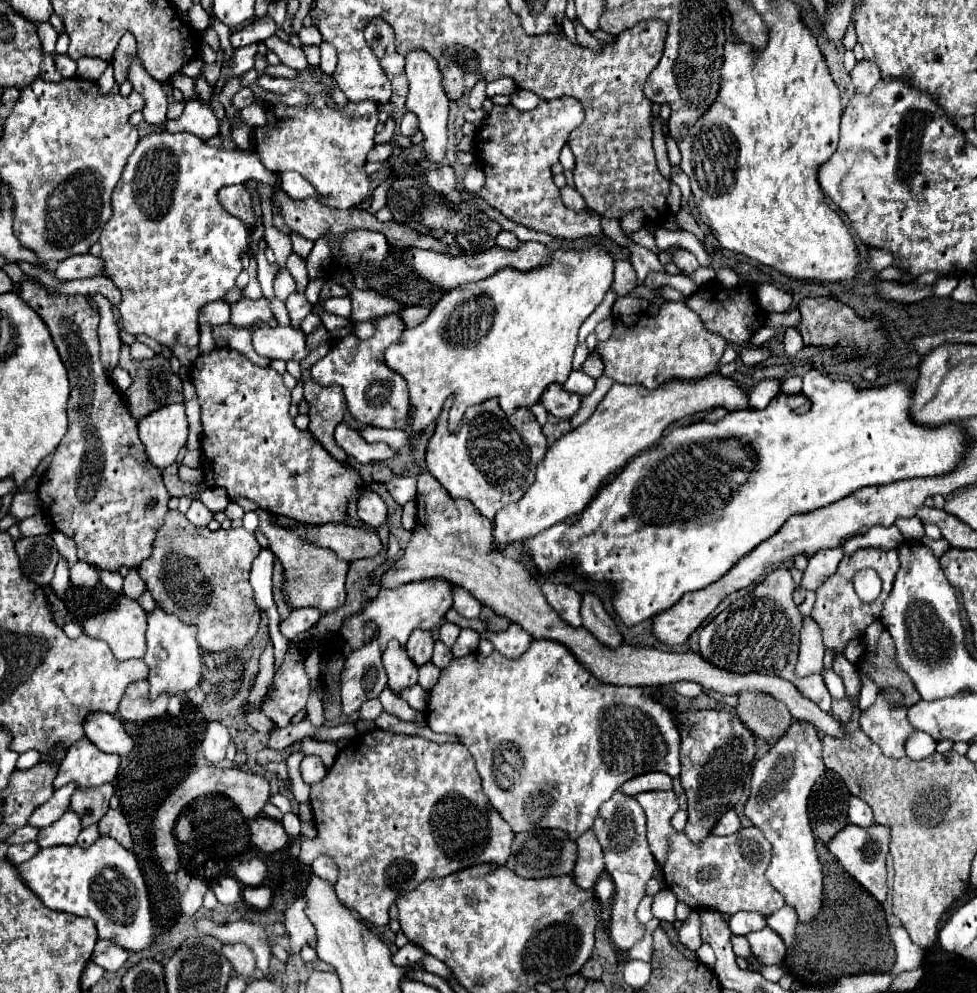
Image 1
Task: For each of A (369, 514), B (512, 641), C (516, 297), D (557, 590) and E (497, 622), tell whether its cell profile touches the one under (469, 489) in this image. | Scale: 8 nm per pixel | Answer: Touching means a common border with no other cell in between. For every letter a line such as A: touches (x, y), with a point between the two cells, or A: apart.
A: apart
B: apart
C: touches (472, 406)
D: apart
E: apart

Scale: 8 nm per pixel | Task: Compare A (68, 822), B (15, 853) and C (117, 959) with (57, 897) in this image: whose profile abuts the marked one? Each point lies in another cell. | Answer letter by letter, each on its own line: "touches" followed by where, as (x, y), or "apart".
A: touches (57, 845)
B: touches (30, 858)
C: touches (115, 944)

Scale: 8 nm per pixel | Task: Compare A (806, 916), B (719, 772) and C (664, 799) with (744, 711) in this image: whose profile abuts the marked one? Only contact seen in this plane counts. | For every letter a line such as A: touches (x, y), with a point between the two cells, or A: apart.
A: touches (784, 732)
B: touches (743, 722)
C: apart

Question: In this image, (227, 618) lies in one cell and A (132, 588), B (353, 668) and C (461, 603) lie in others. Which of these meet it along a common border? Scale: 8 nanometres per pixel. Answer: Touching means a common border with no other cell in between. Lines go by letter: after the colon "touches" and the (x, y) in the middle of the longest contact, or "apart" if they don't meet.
A: touches (142, 579)
B: apart
C: apart

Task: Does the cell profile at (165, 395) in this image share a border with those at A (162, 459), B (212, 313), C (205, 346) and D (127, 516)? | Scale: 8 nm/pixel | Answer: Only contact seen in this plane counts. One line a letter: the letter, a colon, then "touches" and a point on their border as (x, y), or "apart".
A: touches (160, 408)
B: apart
C: apart
D: touches (128, 408)

